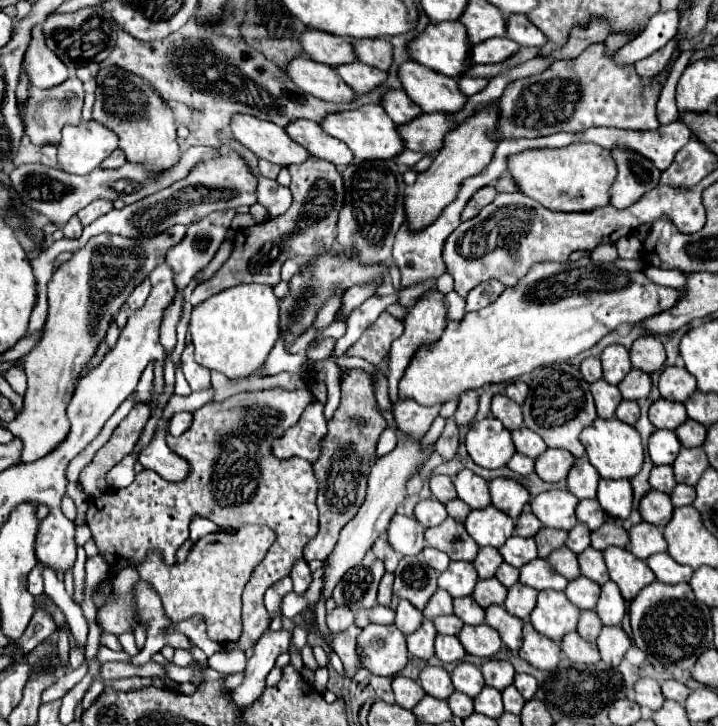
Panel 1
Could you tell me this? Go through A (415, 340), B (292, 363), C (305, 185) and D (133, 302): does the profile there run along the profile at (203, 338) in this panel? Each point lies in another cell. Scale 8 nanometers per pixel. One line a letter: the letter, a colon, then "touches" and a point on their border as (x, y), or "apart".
A: apart
B: touches (270, 350)
C: touches (231, 287)
D: apart

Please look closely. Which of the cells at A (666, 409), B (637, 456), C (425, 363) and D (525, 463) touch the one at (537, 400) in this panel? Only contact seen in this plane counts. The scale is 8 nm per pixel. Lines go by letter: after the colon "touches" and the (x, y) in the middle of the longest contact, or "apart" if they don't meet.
A: apart
B: touches (581, 433)
C: touches (552, 364)
D: apart

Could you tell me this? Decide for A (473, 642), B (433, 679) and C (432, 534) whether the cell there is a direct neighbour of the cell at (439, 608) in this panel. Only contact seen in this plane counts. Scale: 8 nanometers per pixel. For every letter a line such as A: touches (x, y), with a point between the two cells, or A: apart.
A: apart
B: apart
C: apart

